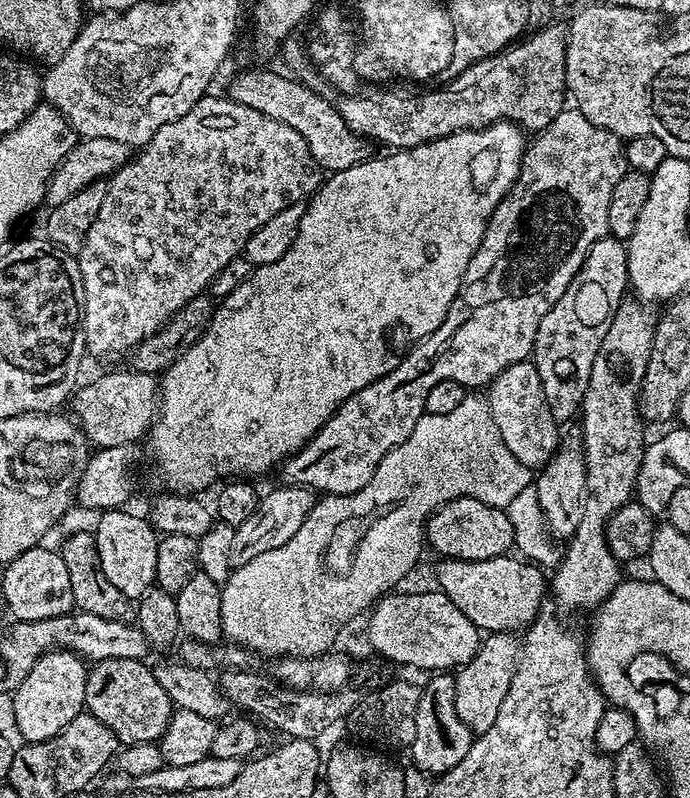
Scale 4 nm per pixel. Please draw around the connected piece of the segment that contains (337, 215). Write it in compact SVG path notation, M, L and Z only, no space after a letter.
M499 120L496 124L491 124L485 128L466 128L462 132L455 132L449 136L443 136L437 140L431 140L425 144L419 144L413 148L401 148L399 150L389 151L388 156L380 156L369 158L360 164L350 166L350 170L342 170L341 172L333 172L321 183L320 187L312 193L310 199L304 204L304 213L300 219L298 226L298 234L294 238L294 242L290 246L290 250L286 250L286 254L282 254L282 258L278 258L276 262L269 264L261 264L251 269L252 273L225 298L224 301L215 305L212 321L206 326L206 330L198 338L198 342L194 342L194 346L190 346L190 350L186 350L186 354L182 354L182 358L178 358L169 368L163 372L158 380L158 411L155 420L152 421L152 427L146 436L146 445L152 451L152 460L156 463L156 472L164 479L164 484L169 493L172 494L200 494L203 488L211 486L215 480L223 481L225 478L256 478L252 476L260 476L263 472L268 472L272 468L272 464L276 466L283 465L288 457L292 456L299 448L304 447L310 442L310 438L314 438L314 434L318 434L318 430L326 421L335 414L336 409L342 406L342 402L346 402L346 398L350 398L354 394L358 394L358 390L362 390L366 386L370 386L370 382L374 382L378 378L382 378L386 374L390 374L390 370L394 370L394 366L398 366L398 362L404 356L405 352L412 347L413 344L419 344L424 337L429 336L434 330L438 330L438 326L442 326L442 322L446 318L446 314L450 310L450 302L454 302L454 298L458 294L458 290L462 286L462 278L466 274L466 266L470 266L470 258L477 255L481 251L480 243L485 243L488 235L488 220L492 217L492 211L498 206L498 202L502 202L502 198L512 189L514 182L520 173L520 164L524 160L526 151L526 136L521 129L515 124L509 124L507 120Z

